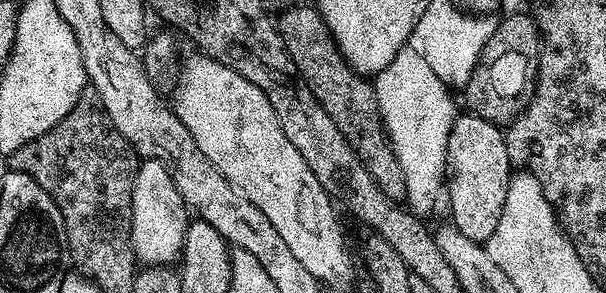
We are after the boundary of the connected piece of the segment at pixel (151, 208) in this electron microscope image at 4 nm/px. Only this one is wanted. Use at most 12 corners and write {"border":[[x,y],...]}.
{"border":[[147,159],[132,189],[132,245],[173,264],[188,208],[168,169]]}

